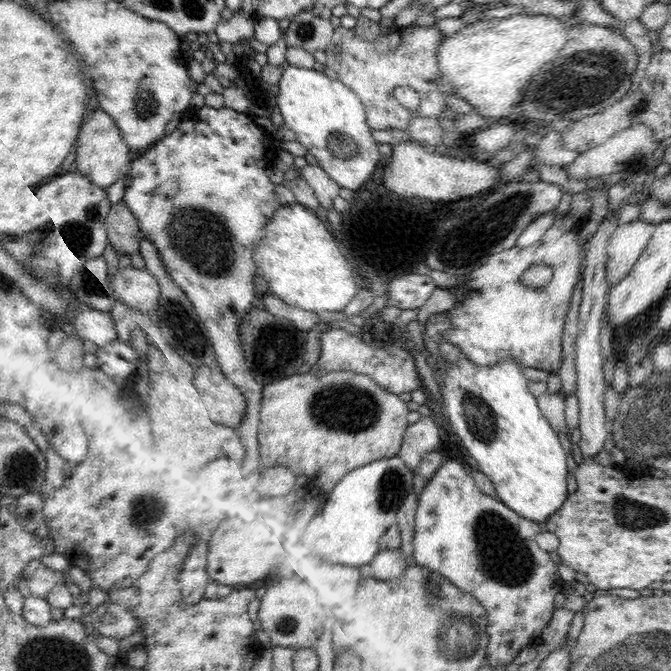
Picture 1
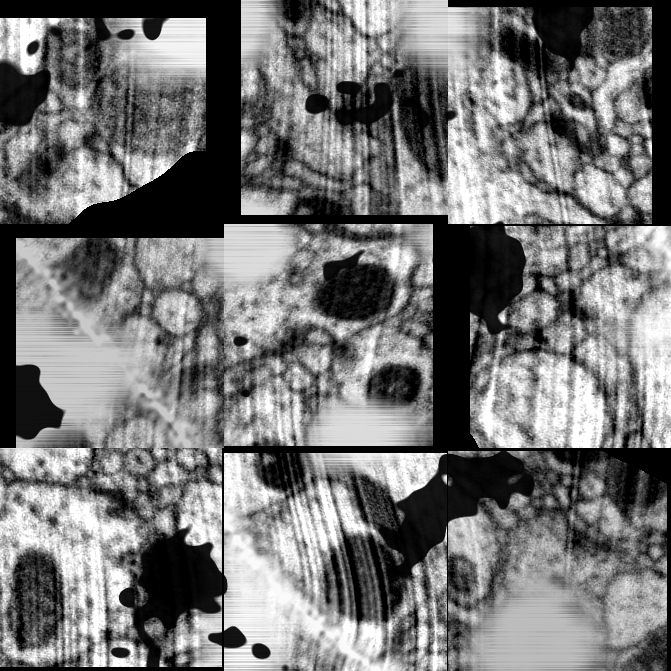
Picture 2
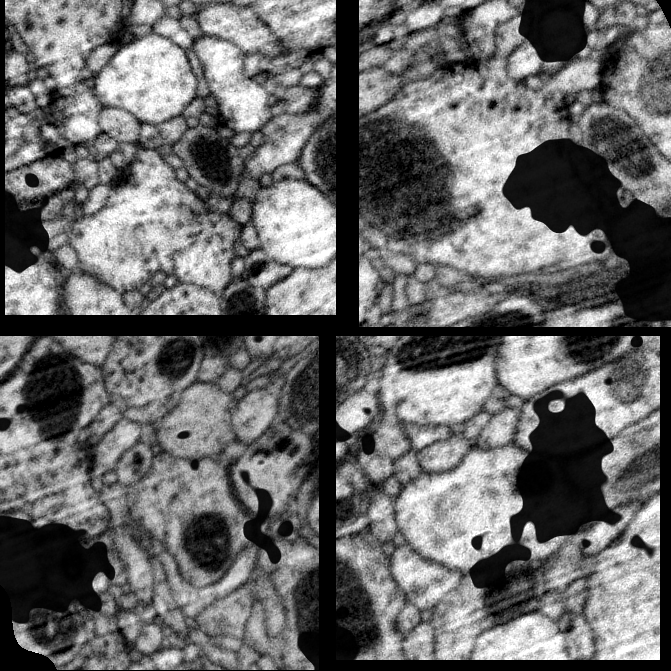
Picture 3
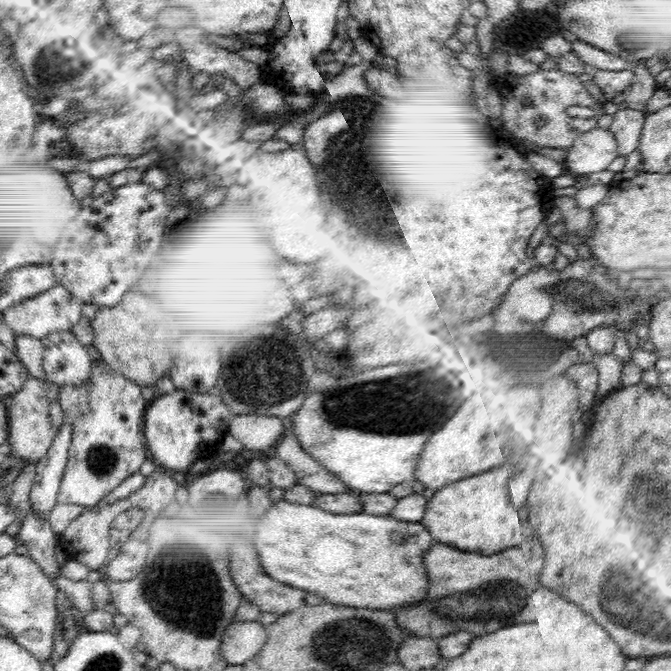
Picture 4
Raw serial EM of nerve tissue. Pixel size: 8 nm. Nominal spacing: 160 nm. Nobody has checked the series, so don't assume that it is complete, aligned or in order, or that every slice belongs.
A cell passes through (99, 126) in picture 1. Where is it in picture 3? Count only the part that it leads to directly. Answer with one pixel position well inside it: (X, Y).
(100, 309)

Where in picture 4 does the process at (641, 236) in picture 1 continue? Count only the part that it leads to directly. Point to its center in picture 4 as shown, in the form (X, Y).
(593, 153)

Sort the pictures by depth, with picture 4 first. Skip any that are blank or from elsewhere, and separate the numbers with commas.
4, 3, 2, 1

